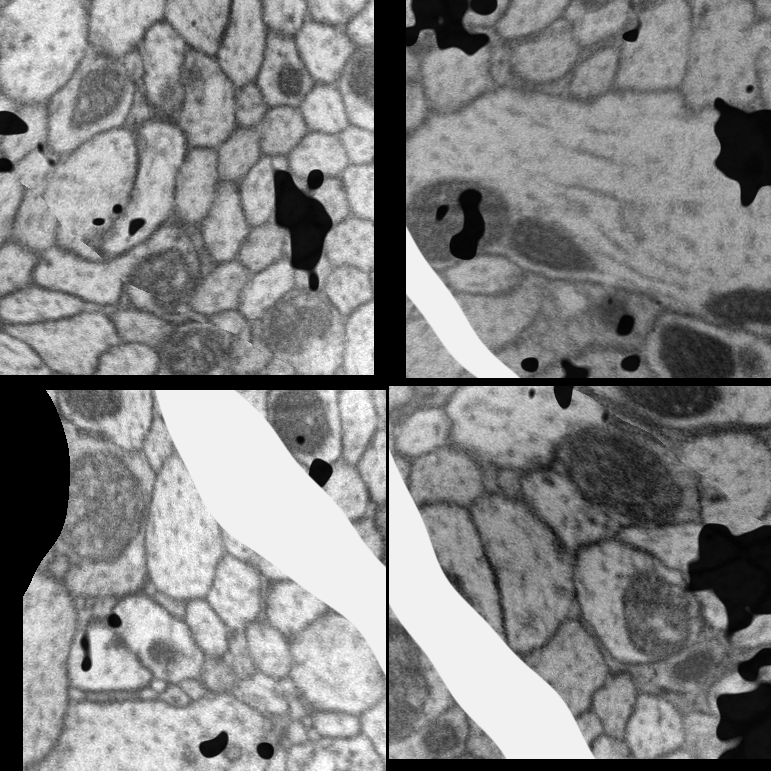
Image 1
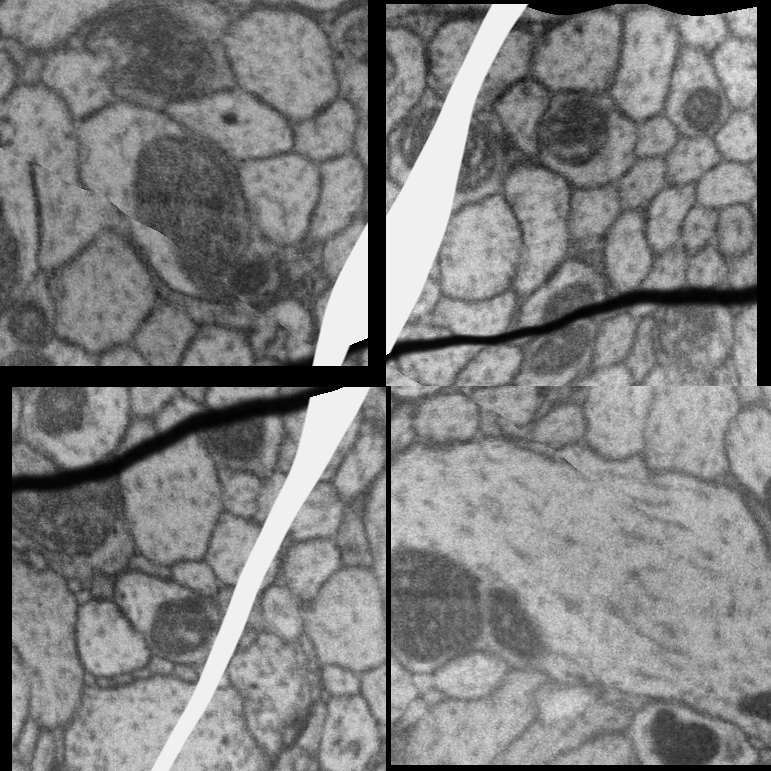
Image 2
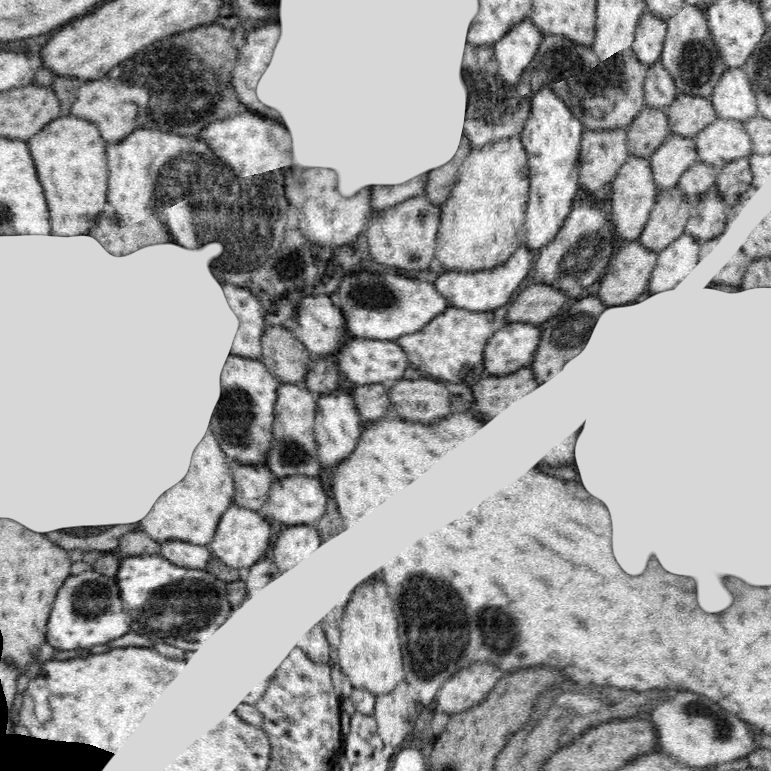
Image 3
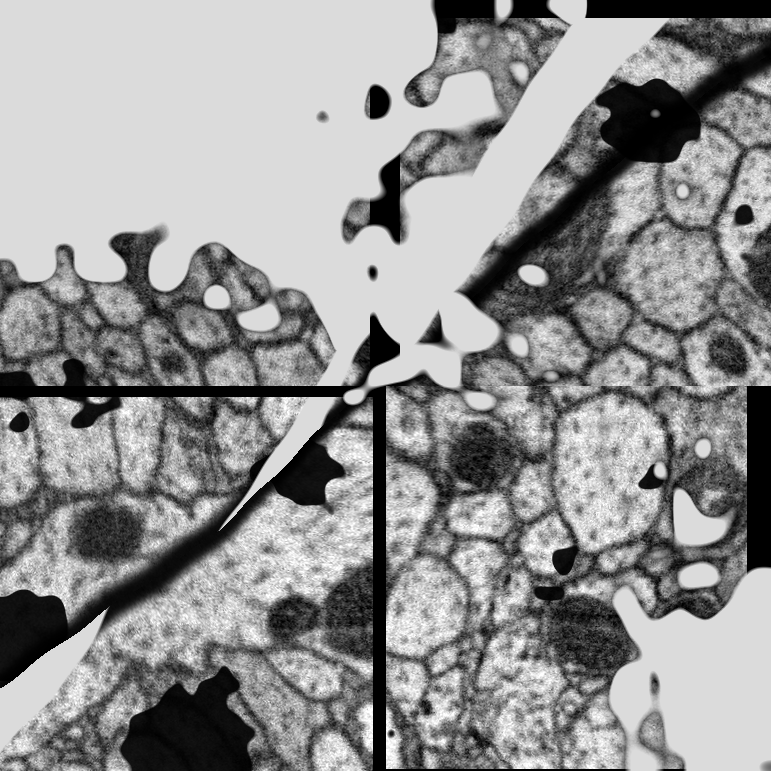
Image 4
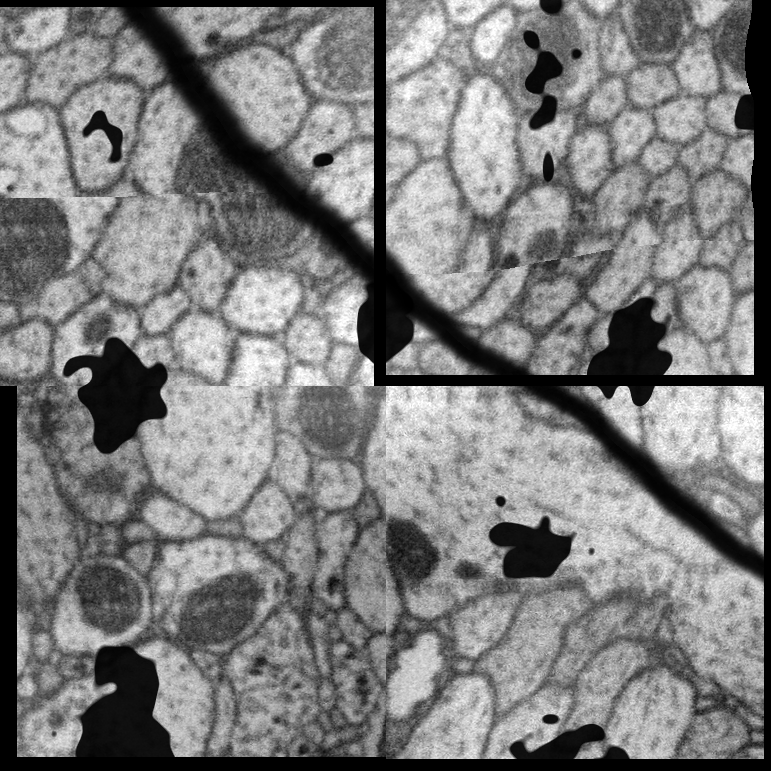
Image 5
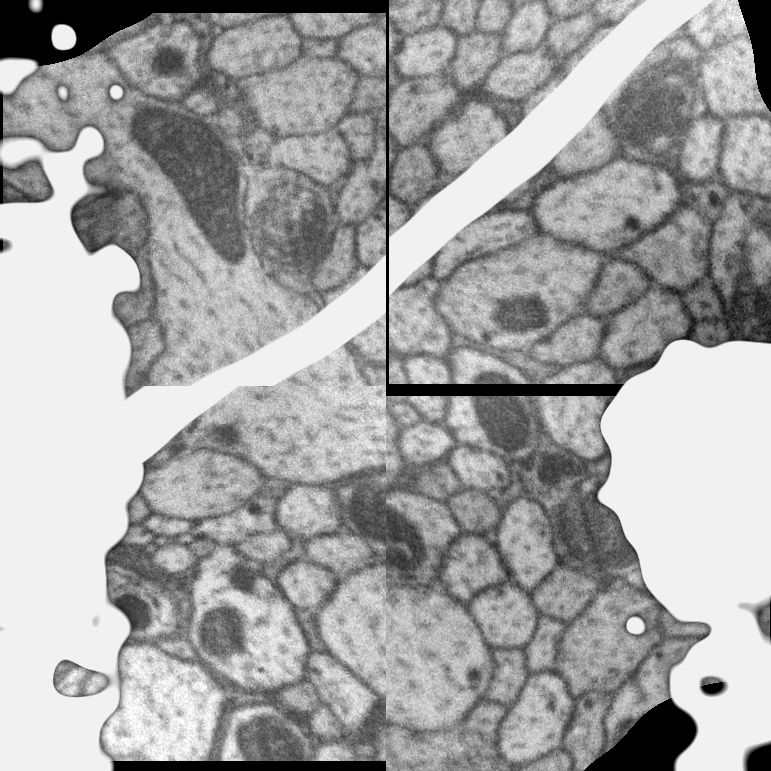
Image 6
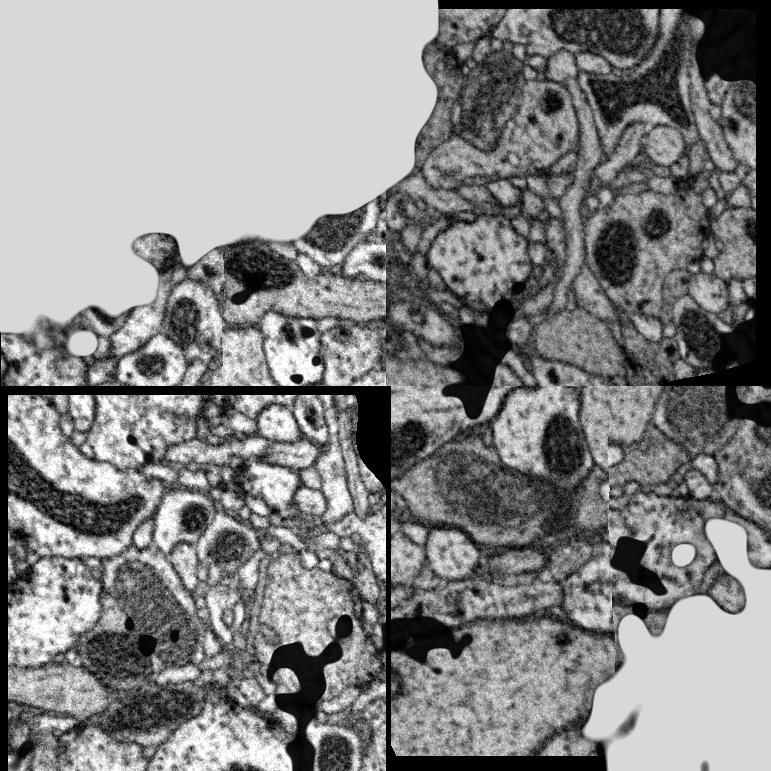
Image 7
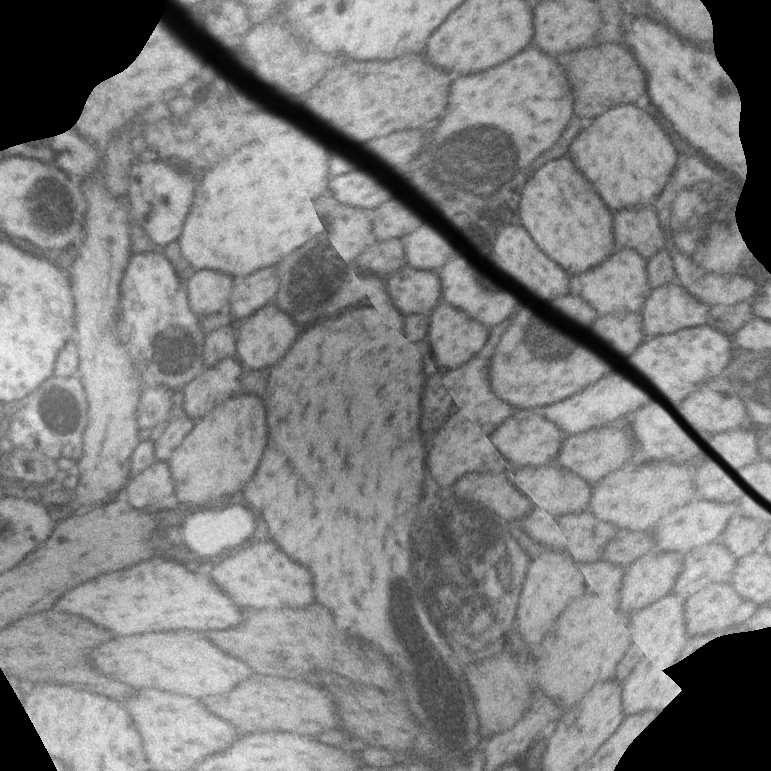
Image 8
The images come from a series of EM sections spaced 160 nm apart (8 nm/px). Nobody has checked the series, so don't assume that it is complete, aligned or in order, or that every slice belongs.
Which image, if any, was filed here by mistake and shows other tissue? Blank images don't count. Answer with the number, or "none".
7

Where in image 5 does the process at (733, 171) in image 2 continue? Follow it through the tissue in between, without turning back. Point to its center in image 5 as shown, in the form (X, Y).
(683, 119)

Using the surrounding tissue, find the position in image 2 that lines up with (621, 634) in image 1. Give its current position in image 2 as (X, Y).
(176, 264)

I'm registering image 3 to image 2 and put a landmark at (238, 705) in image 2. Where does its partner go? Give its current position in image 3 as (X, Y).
(271, 734)

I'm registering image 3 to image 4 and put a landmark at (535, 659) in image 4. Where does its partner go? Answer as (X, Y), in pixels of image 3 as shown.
(286, 688)

